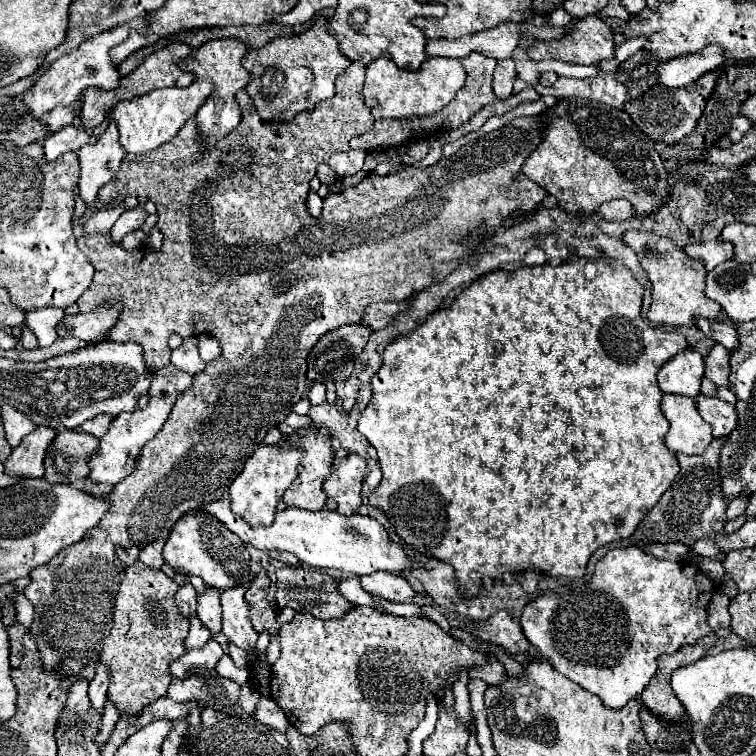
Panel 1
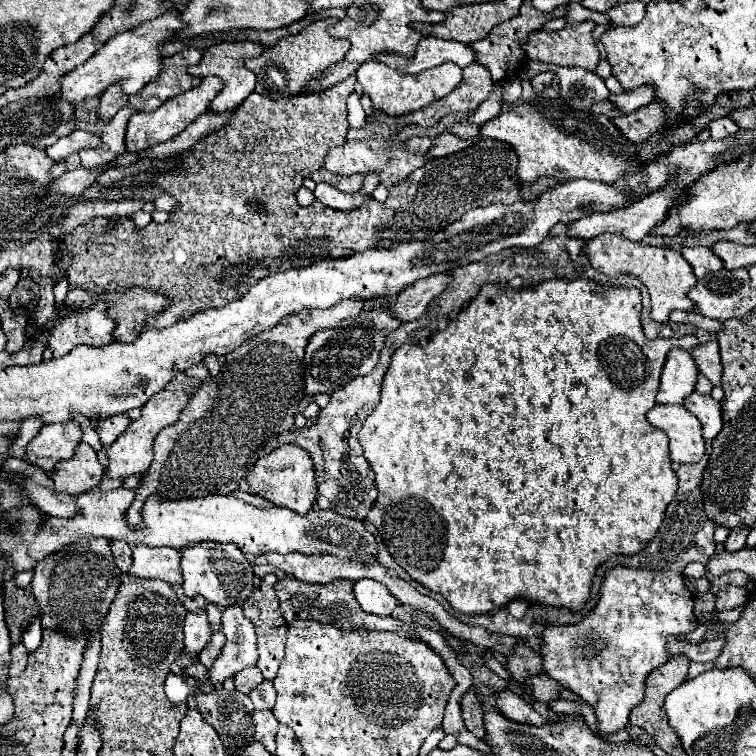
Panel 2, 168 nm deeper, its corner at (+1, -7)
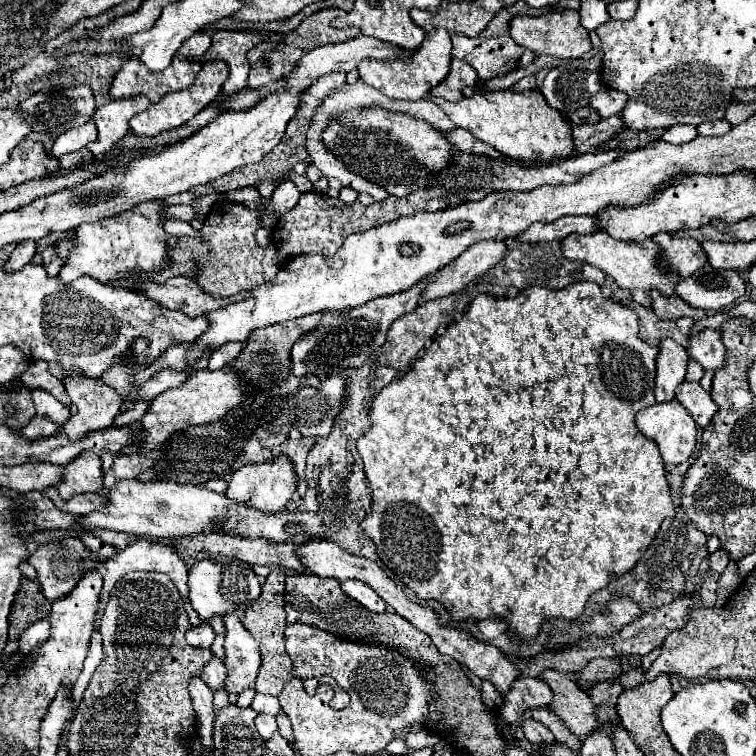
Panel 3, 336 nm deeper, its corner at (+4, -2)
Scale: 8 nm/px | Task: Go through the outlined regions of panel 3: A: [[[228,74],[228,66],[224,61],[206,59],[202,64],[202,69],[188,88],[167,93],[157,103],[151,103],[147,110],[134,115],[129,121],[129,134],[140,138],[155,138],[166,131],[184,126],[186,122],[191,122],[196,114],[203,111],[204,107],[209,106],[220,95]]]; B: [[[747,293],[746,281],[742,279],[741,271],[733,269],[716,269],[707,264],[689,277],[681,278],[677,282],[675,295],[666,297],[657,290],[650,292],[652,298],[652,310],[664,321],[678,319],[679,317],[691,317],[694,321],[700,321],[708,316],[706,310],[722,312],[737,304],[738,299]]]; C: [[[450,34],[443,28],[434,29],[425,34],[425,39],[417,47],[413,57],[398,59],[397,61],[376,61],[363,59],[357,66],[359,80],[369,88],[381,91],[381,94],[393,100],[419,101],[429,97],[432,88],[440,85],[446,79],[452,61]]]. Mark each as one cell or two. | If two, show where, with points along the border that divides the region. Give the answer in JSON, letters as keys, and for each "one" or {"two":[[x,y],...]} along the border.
{"A":"one","B":{"two":[[675,294],[692,306],[705,310]]},"C":"one"}

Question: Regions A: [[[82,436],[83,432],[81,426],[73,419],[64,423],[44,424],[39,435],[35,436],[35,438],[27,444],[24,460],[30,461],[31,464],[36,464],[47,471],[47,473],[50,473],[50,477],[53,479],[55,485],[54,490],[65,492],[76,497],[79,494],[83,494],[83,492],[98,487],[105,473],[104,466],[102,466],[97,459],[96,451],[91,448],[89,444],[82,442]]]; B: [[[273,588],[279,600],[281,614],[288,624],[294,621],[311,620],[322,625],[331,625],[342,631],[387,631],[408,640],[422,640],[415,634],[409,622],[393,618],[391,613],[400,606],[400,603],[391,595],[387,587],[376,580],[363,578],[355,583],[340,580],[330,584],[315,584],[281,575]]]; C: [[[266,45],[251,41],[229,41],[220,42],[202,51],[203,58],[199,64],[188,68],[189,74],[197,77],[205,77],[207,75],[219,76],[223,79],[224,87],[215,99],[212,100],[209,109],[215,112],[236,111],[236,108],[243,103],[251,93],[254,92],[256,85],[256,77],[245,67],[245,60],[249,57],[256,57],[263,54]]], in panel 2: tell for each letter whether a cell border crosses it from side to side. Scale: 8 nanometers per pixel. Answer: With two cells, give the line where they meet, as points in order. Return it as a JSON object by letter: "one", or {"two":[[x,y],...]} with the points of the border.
{"A":{"two":[[81,440],[70,458],[60,460],[50,473]]},"B":{"two":[[354,583],[351,588],[352,594],[365,611],[371,614],[391,616]]},"C":"one"}

